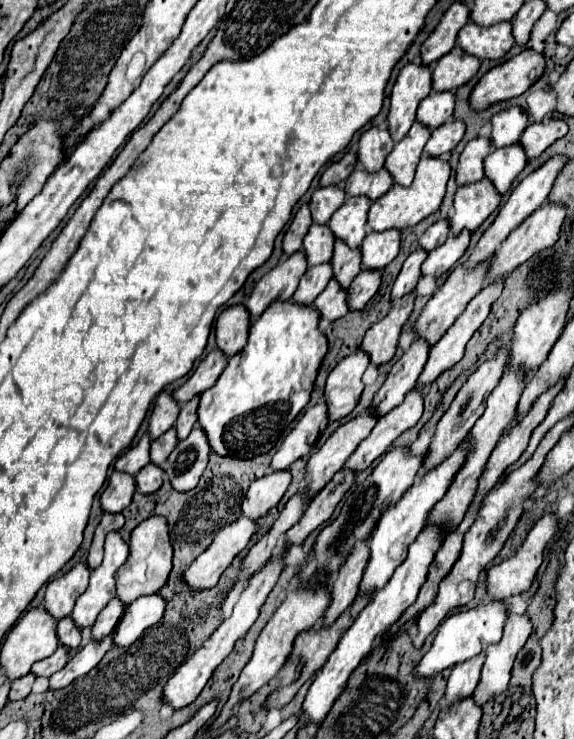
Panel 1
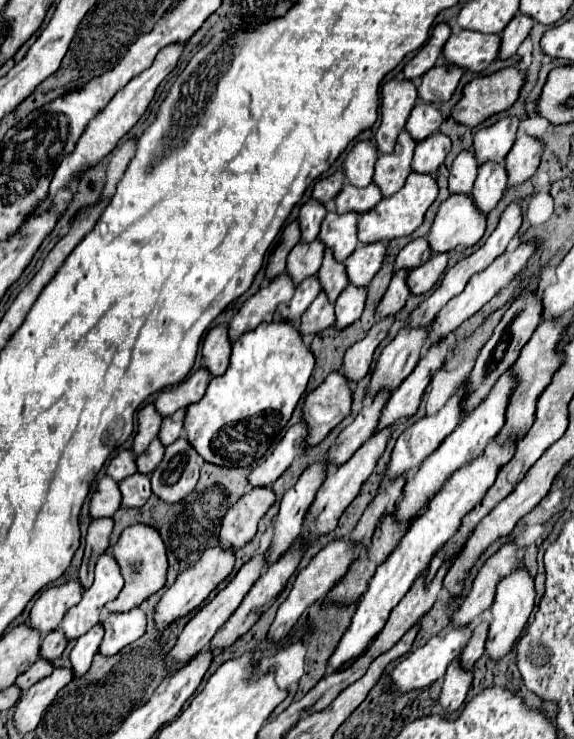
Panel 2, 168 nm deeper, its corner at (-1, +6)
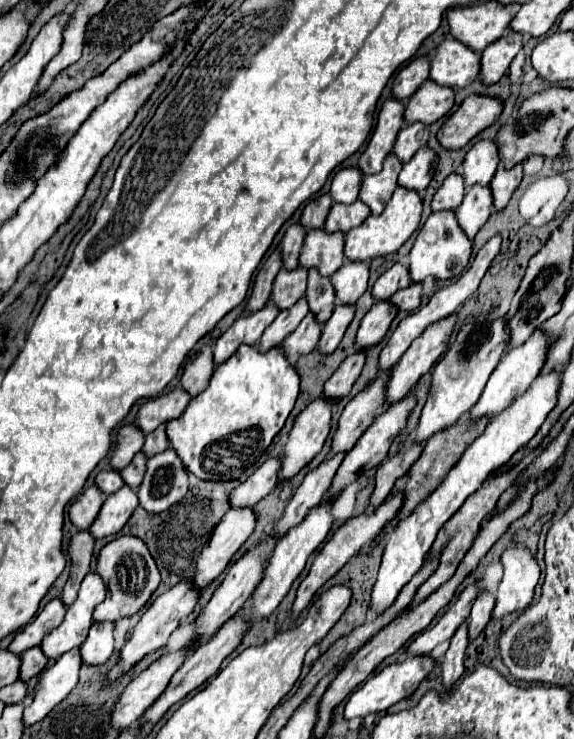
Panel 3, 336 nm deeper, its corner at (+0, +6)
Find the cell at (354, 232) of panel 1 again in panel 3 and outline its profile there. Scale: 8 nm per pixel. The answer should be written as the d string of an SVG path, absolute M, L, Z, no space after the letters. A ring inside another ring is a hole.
M322 228L308 232L304 246L300 250L298 266L308 270L316 268L320 276L330 278L344 264L342 242L344 242L342 232L326 234Z

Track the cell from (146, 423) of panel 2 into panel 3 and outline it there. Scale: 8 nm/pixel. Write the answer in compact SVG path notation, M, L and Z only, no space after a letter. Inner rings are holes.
M122 426L118 432L116 432L116 440L114 440L114 454L112 454L112 460L110 460L110 468L114 470L122 470L124 466L128 466L134 458L134 454L138 454L142 448L142 442L144 442L144 434L134 426Z

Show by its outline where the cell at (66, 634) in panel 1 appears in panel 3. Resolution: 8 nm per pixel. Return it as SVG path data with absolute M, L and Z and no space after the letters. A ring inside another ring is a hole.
M36 646L36 648L30 648L26 650L22 656L22 664L20 664L20 674L18 674L18 680L30 680L32 676L40 674L44 668L46 668L46 656L42 654L42 650Z

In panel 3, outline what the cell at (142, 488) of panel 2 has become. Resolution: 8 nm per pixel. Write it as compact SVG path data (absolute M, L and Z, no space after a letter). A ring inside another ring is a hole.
M122 486L118 494L110 494L110 498L104 500L100 514L88 528L88 532L98 540L110 534L118 534L122 526L128 522L130 514L138 508L138 496L134 490L128 490L128 486Z

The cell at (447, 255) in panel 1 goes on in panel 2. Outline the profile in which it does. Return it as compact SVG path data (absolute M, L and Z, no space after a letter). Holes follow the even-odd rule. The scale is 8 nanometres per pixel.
M449 252L433 254L427 262L417 266L415 270L411 270L409 278L407 278L411 294L425 294L427 290L431 290L433 284L439 280L439 276L445 272L449 256L451 256Z

